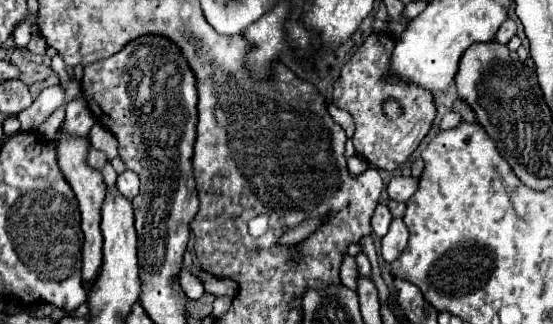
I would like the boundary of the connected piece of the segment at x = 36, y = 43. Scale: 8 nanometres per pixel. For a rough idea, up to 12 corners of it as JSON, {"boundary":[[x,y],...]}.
{"boundary":[[40,28],[32,30],[32,40],[26,50],[32,54],[44,54],[46,44]]}

